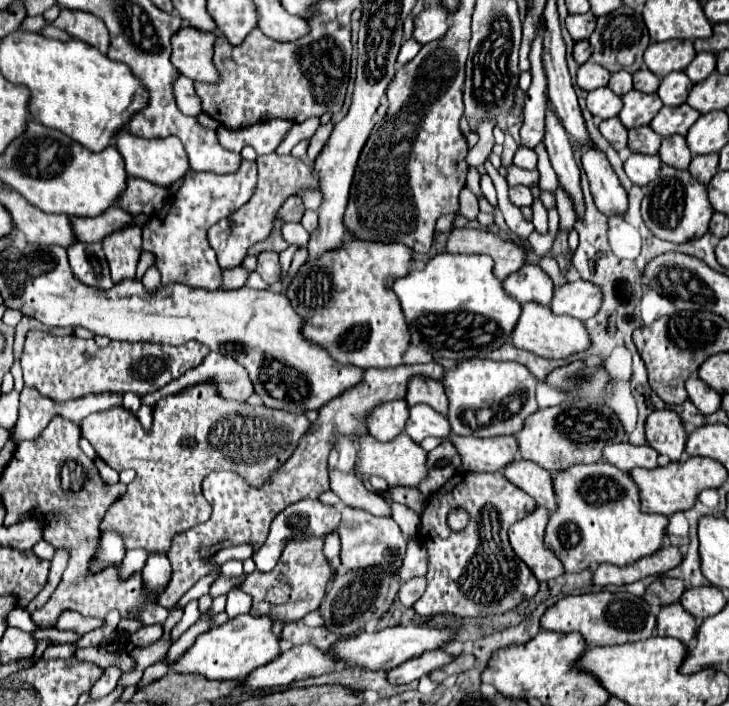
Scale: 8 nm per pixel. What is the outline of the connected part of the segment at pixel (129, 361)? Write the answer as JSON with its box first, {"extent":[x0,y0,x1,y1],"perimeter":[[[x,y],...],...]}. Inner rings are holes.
{"extent":[21,330,211,400],"perimeter":[[[31,330],[25,340],[21,368],[23,368],[25,386],[29,384],[29,388],[35,388],[37,392],[41,392],[43,396],[49,396],[53,400],[74,400],[83,398],[87,394],[103,394],[103,392],[123,394],[127,390],[137,396],[143,396],[143,394],[163,388],[165,384],[179,378],[187,370],[199,366],[209,352],[211,350],[199,342],[187,342],[183,346],[163,346],[163,344],[147,344],[147,342],[135,342],[135,344],[133,342],[111,342],[109,346],[99,350],[93,340],[81,340],[77,336],[59,338],[59,336],[41,332],[41,330]],[[85,354],[89,354],[91,360],[87,360]]]}

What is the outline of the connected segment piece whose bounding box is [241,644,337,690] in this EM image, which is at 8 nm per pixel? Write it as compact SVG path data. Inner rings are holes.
M313 644L293 646L291 650L281 652L271 664L265 664L265 666L253 670L243 680L241 690L289 686L291 682L297 682L297 680L333 672L335 666L337 666L335 656L319 650Z

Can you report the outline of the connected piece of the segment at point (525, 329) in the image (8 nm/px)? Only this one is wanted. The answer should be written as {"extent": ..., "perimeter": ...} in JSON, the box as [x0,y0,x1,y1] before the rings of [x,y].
{"extent":[511,302,591,360],"perimeter":[[[535,302],[523,304],[523,312],[517,322],[517,328],[511,334],[511,342],[513,342],[513,346],[517,346],[521,350],[529,350],[529,352],[535,352],[537,356],[555,358],[555,360],[569,358],[591,346],[591,338],[589,338],[589,332],[583,322],[579,322],[571,316],[555,316],[555,314],[551,314],[549,306],[535,304]]]}

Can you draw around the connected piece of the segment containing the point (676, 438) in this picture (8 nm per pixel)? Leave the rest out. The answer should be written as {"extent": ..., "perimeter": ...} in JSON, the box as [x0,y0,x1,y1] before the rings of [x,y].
{"extent":[645,408,687,462],"perimeter":[[[665,408],[649,414],[645,424],[645,434],[649,446],[653,446],[659,454],[667,454],[673,462],[681,458],[685,450],[687,432],[677,412]]]}

